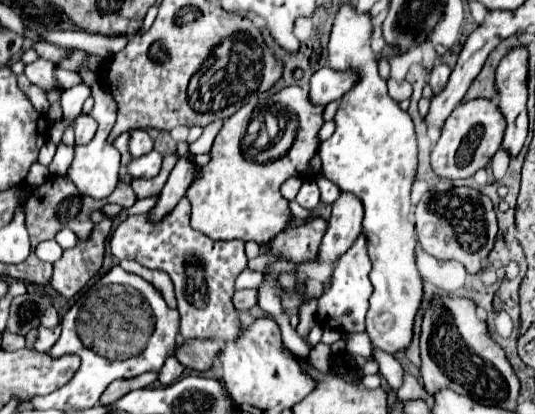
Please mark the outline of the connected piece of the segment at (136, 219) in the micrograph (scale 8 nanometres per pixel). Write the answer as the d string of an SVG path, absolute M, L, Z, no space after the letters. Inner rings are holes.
M182 197L182 201L178 201L178 205L166 217L162 217L162 221L150 221L146 213L130 215L124 221L120 221L112 233L110 251L116 259L132 259L148 269L160 269L170 275L178 299L180 335L184 339L220 339L226 343L226 341L234 341L234 337L238 337L238 333L242 331L240 311L234 307L232 295L234 295L236 277L248 267L244 241L214 241L202 233L194 233L194 229L190 229L188 197Z

